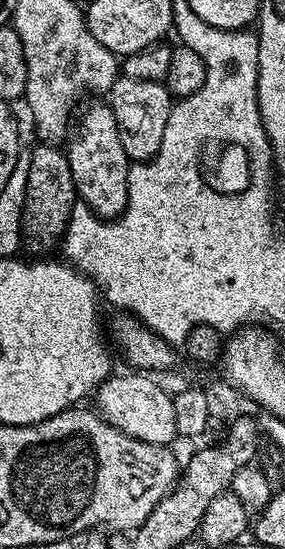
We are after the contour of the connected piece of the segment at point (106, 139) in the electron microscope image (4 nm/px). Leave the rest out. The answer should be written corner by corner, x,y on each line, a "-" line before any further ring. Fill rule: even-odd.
96,98
92,105
80,116
80,121
75,121
74,131
66,144
70,174
74,174
74,186
77,197
91,210
95,216
102,220
114,220
123,214
128,206
128,169
130,161
126,150
122,150
122,142
118,138
118,126
114,122
111,103

